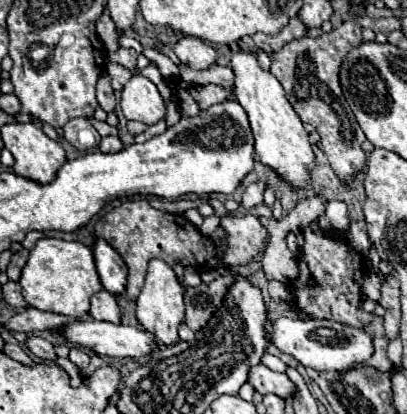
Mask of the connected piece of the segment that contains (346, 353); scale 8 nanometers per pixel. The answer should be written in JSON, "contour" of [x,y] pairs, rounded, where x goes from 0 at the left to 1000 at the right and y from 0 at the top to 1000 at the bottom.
{"contour":[[[688,766],[678,771],[678,780],[663,785],[658,814],[693,853],[717,857],[747,886],[767,886],[776,896],[855,896],[914,857],[914,814],[894,795],[880,800],[860,785],[821,780],[806,771],[747,775],[747,771]]]}

